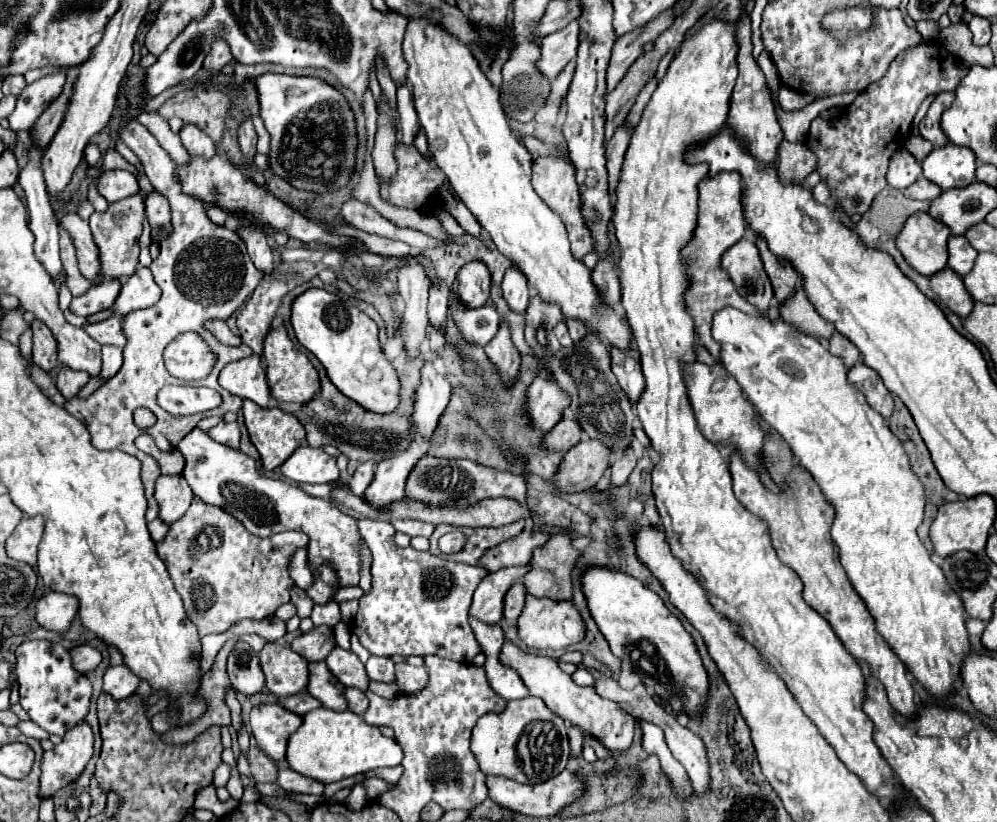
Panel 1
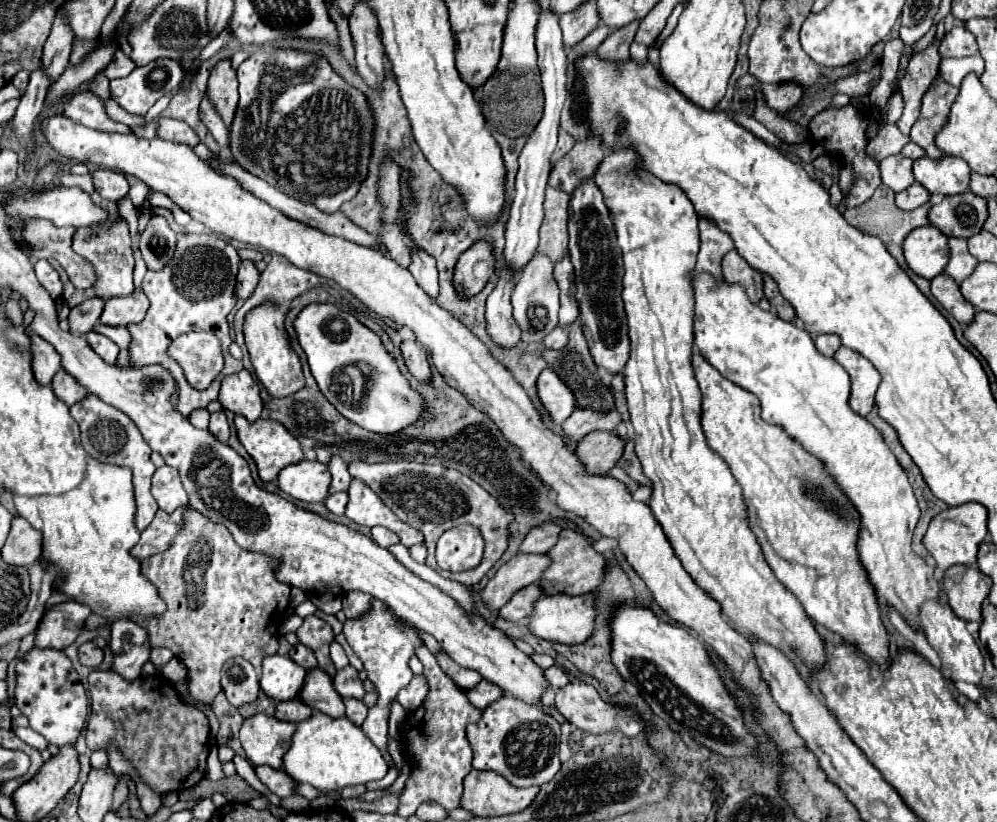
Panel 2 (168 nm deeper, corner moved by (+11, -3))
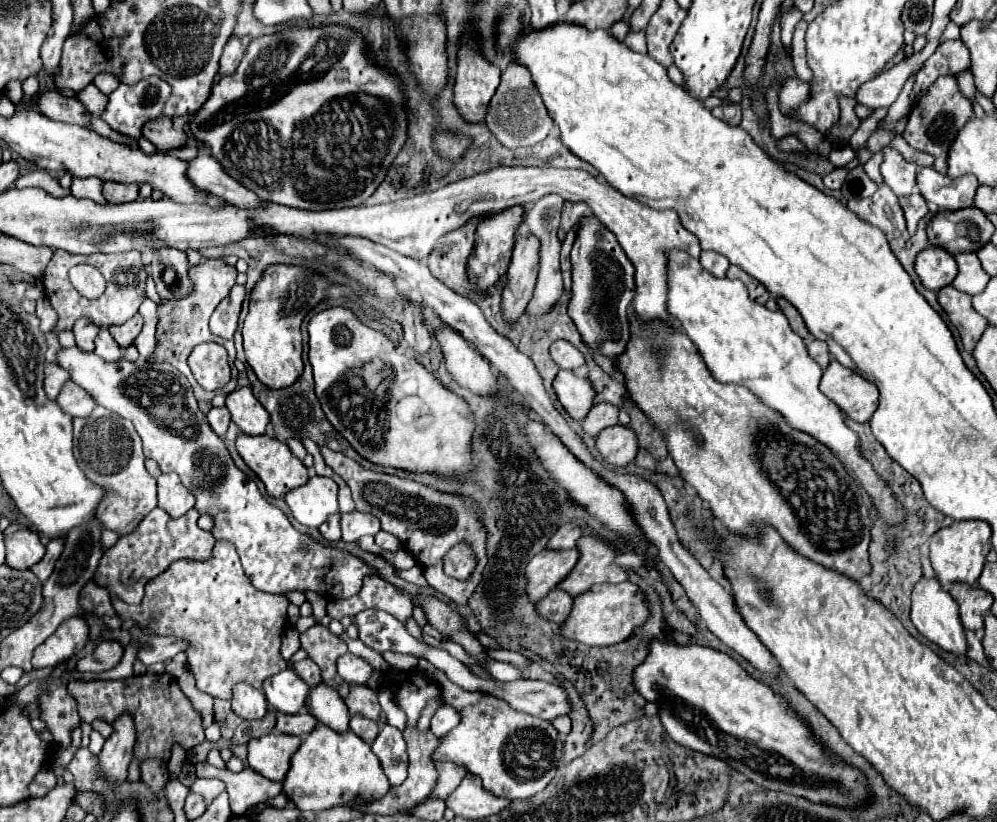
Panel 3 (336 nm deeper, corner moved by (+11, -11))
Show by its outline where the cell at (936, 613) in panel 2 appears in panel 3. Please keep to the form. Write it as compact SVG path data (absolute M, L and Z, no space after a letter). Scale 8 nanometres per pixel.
M920 579L918 585L912 591L912 609L910 619L914 627L932 643L936 643L940 649L954 653L956 657L964 657L968 653L968 641L964 635L964 627L960 623L958 605L952 601L950 593L942 589L942 585L936 579Z

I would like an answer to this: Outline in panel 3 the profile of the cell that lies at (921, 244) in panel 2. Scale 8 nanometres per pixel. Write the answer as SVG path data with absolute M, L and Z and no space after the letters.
M926 247L914 259L914 269L922 285L930 291L938 291L950 285L958 273L954 257L942 247Z

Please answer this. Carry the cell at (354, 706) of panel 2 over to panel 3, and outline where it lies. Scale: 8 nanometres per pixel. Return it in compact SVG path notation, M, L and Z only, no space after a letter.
M352 715L352 717L350 717L350 729L352 729L356 735L360 735L368 745L370 745L370 743L376 739L376 735L380 733L376 721L372 721L372 719L364 717L364 715Z

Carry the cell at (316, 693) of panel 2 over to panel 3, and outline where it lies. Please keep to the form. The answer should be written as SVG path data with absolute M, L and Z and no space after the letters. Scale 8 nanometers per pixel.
M320 683L310 689L306 699L306 709L326 727L334 731L348 731L348 721L350 721L348 707L334 689L328 689L328 685Z

